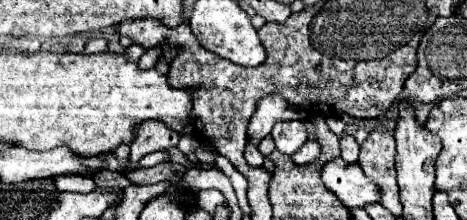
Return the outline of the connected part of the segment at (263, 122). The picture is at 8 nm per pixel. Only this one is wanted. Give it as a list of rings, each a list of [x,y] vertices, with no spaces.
[[[268,94],[262,100],[258,100],[256,112],[250,118],[248,140],[252,140],[252,144],[258,144],[264,136],[270,134],[276,122],[304,120],[304,118],[308,118],[308,112],[294,108],[280,94]]]

